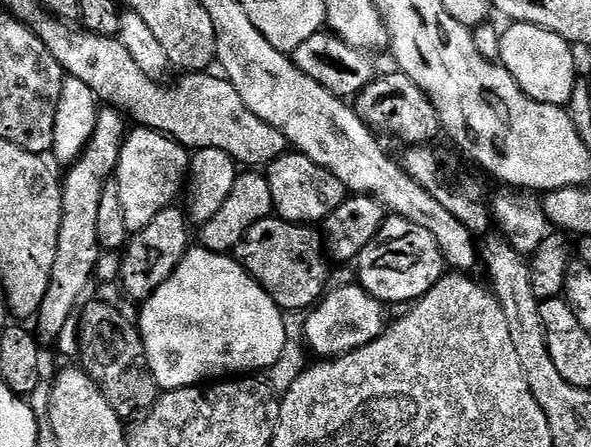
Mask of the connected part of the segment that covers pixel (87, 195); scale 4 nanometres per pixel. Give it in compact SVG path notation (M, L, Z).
M106 105L99 110L92 137L82 151L81 157L65 168L66 176L61 176L62 216L60 217L60 241L56 241L56 261L52 265L52 281L48 281L48 293L36 316L36 337L41 346L55 344L62 333L68 317L75 314L78 304L83 302L82 294L86 286L96 279L98 258L103 249L96 237L96 220L100 210L100 197L104 185L115 178L120 161L122 146L128 134L127 116L121 111Z

